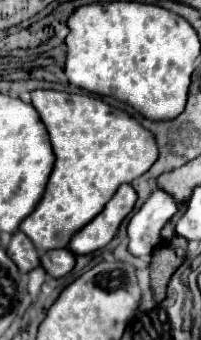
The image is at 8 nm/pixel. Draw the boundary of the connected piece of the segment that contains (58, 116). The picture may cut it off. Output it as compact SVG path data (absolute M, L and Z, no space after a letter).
M32 91L32 105L48 129L56 155L54 171L36 209L20 223L38 253L68 247L70 237L98 215L122 183L132 183L158 159L158 147L150 131L136 119L112 109L108 103L60 91Z

